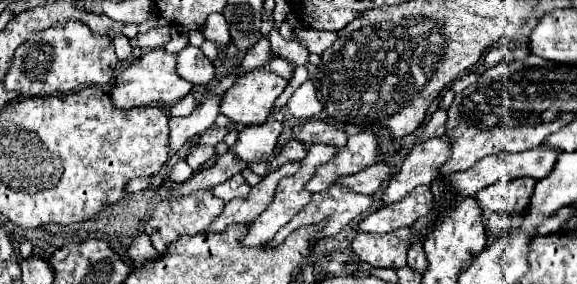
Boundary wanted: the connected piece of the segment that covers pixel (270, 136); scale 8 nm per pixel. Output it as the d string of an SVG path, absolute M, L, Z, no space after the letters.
M272 118L260 126L246 126L242 130L242 140L230 150L244 162L268 162L280 132L282 124Z

